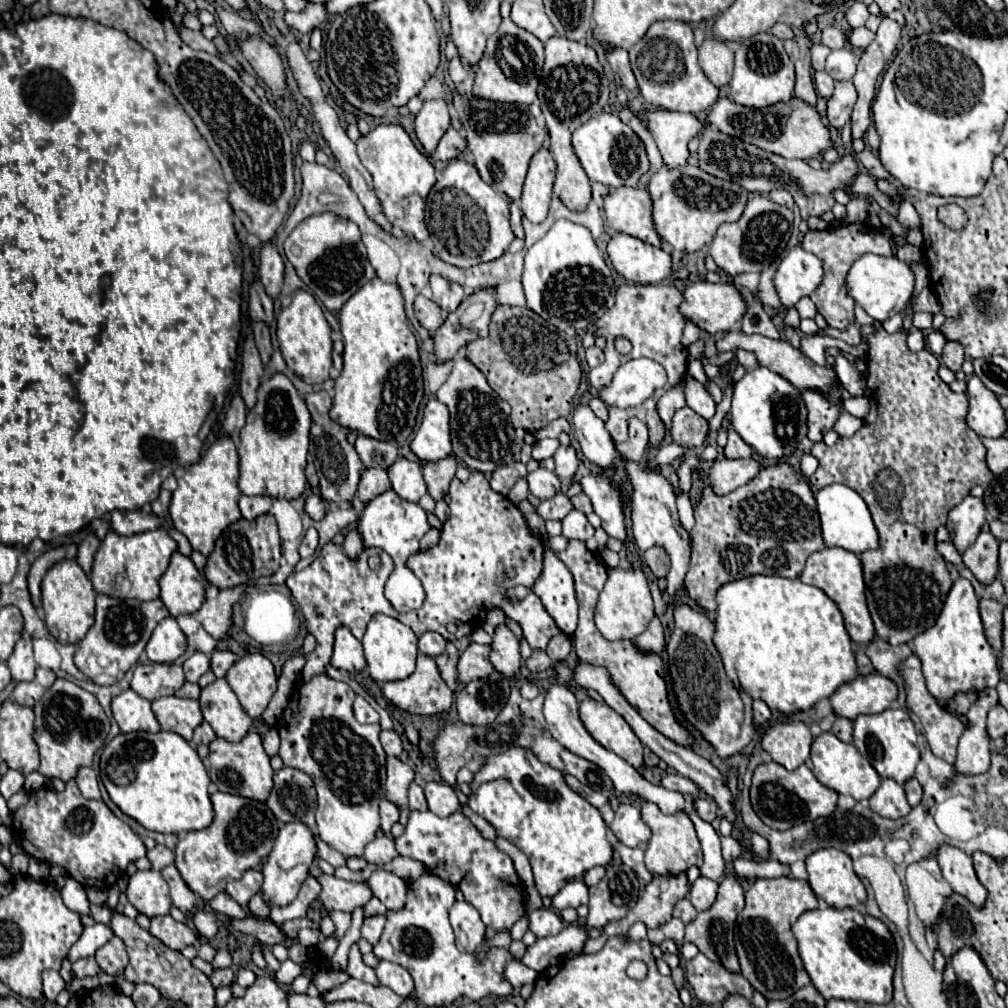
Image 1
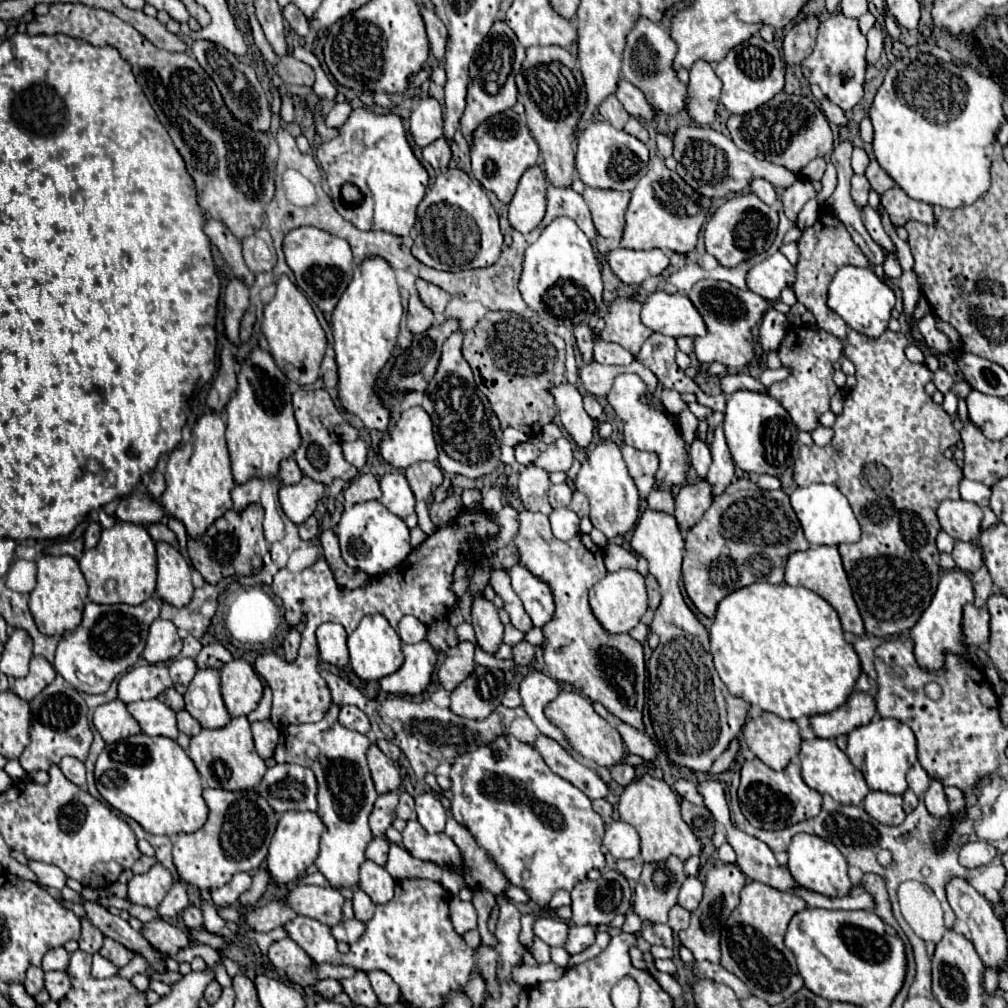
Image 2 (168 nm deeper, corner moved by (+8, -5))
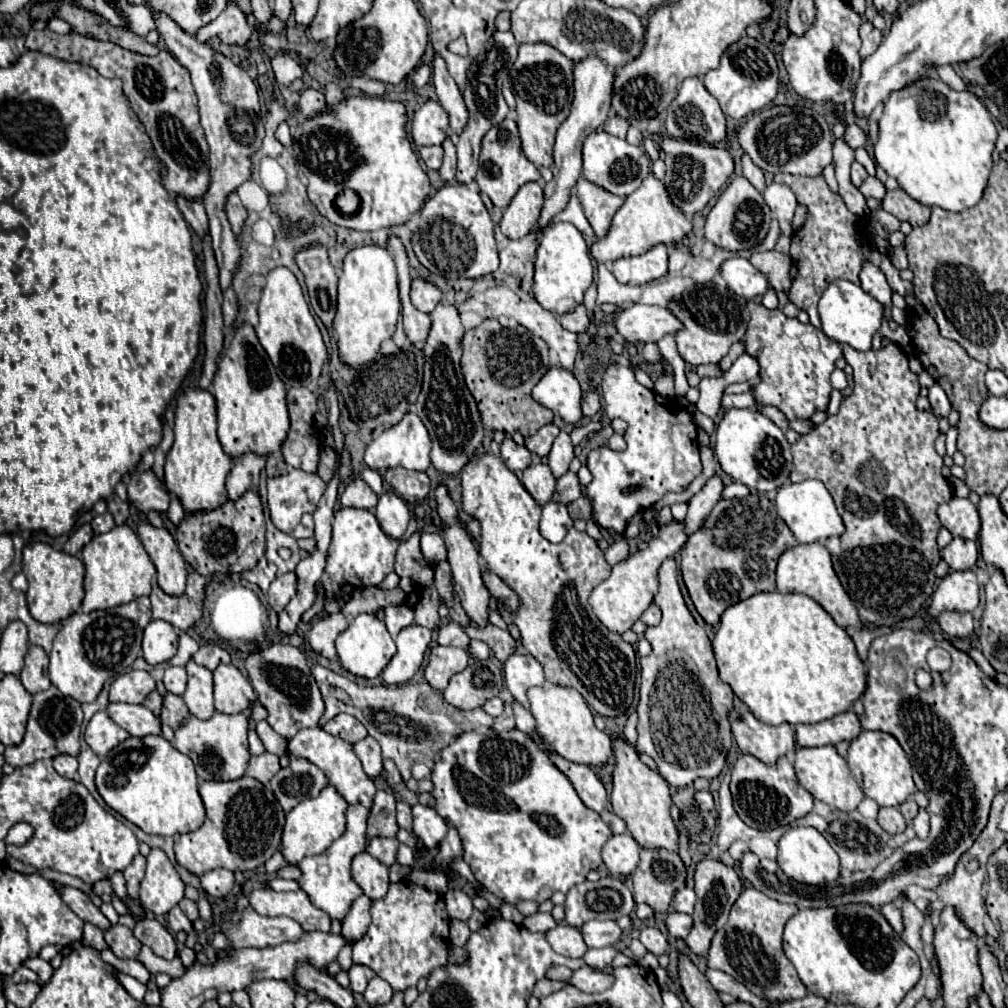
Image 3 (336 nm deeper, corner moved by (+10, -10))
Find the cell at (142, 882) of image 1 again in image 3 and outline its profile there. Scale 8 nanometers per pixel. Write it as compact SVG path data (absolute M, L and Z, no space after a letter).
M152 848L146 860L148 866L140 884L140 904L148 912L164 916L184 898L184 882L162 850Z

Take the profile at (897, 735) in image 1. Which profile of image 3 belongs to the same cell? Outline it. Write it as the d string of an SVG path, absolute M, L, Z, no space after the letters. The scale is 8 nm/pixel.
M868 730L860 732L860 736L850 742L846 762L850 772L858 780L862 792L874 802L878 802L878 806L900 806L916 792L912 780L912 766L902 746L898 744L898 740L894 740L892 734L868 732Z

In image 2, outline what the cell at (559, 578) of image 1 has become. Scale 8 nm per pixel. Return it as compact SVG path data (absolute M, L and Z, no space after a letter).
M514 565L512 569L508 569L510 577L512 577L512 587L516 591L516 595L522 599L526 613L530 615L530 619L534 621L536 627L544 627L546 623L550 623L554 619L554 595L552 589L546 581L538 579L536 575L532 575L528 571L528 567L524 565Z

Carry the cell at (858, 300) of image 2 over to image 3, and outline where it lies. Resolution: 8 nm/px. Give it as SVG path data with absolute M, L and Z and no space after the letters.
M834 280L822 294L818 302L818 314L822 322L822 332L826 338L838 342L838 344L850 344L856 350L870 350L874 334L880 330L882 324L882 304L874 300L870 294L866 294L860 286L848 282L848 280Z

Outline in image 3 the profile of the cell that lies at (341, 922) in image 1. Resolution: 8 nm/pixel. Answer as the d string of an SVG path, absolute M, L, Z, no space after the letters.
M354 964L348 974L350 974L350 990L356 994L362 994L366 990L368 982L376 976L376 972L372 968L362 966L362 964Z

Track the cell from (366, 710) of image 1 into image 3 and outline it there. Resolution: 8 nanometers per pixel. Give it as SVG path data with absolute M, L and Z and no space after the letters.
M350 714L334 716L330 722L326 722L322 726L322 730L332 736L338 736L350 744L354 744L366 736L366 728L358 720L354 720L354 716L350 716Z

